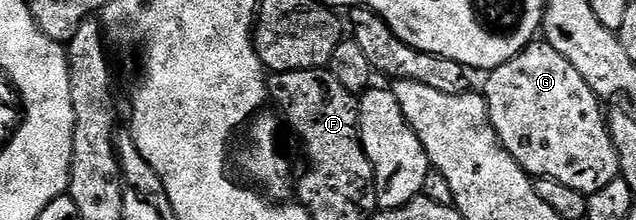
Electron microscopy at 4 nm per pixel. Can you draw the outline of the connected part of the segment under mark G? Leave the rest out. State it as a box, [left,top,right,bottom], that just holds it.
[482,40,620,196]

